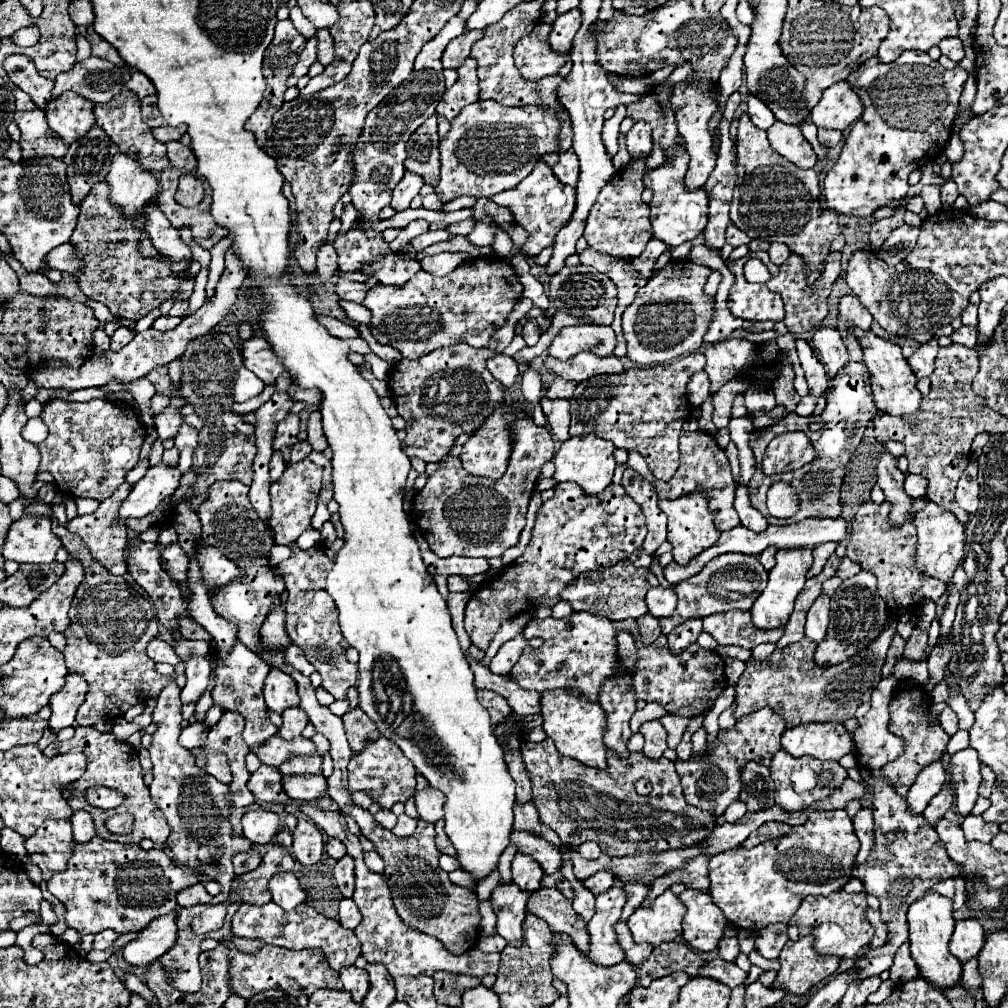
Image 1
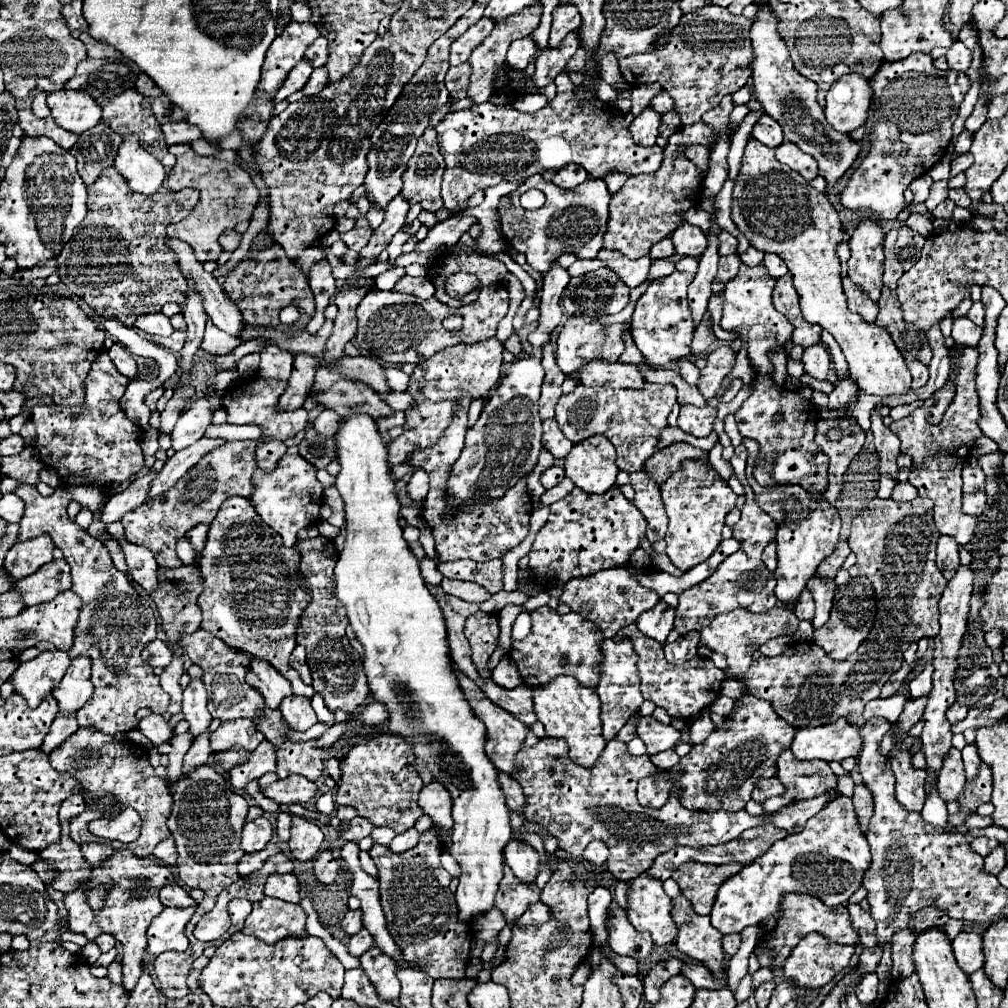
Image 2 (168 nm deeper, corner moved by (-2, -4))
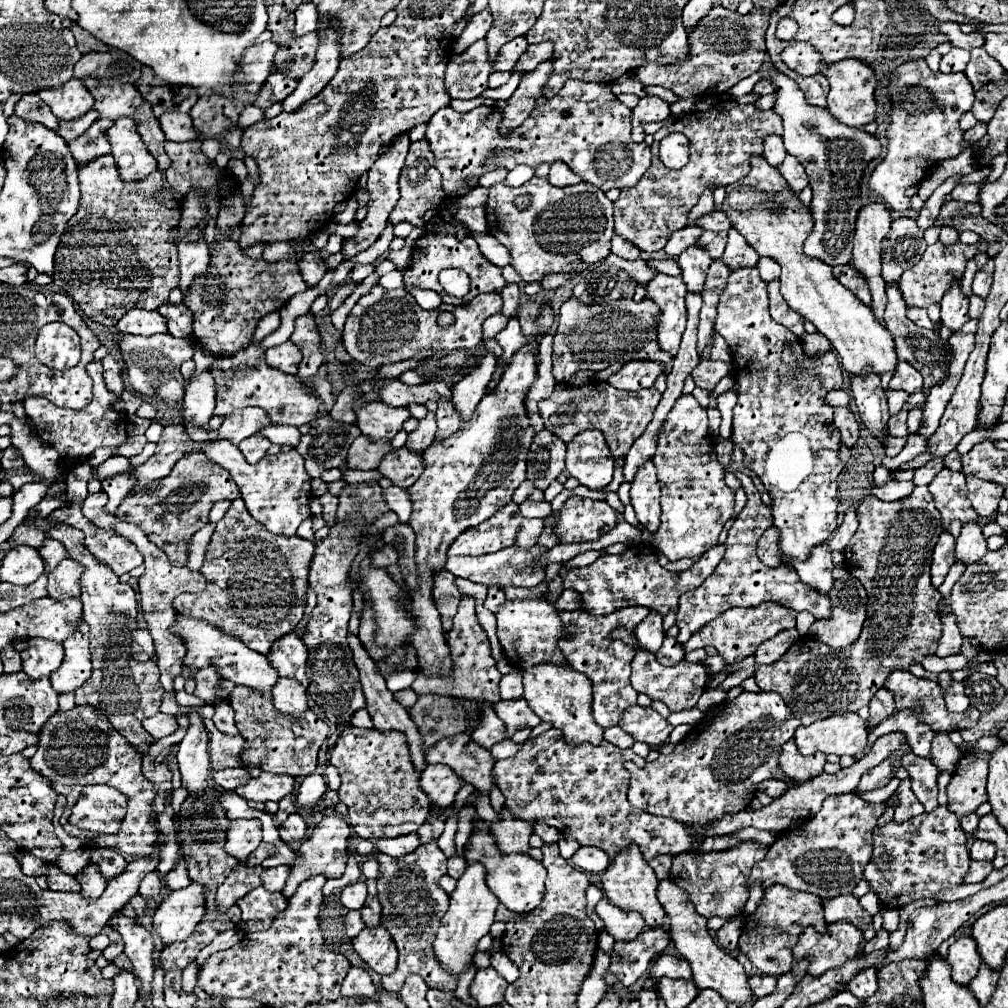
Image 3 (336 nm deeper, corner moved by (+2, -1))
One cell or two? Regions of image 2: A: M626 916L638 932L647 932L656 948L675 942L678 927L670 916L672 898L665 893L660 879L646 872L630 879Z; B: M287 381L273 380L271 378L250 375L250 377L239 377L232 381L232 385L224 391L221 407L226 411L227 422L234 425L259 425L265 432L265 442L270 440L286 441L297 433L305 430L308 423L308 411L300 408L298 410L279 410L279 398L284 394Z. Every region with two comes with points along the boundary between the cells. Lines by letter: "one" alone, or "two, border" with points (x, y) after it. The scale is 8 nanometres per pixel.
A: one
B: one

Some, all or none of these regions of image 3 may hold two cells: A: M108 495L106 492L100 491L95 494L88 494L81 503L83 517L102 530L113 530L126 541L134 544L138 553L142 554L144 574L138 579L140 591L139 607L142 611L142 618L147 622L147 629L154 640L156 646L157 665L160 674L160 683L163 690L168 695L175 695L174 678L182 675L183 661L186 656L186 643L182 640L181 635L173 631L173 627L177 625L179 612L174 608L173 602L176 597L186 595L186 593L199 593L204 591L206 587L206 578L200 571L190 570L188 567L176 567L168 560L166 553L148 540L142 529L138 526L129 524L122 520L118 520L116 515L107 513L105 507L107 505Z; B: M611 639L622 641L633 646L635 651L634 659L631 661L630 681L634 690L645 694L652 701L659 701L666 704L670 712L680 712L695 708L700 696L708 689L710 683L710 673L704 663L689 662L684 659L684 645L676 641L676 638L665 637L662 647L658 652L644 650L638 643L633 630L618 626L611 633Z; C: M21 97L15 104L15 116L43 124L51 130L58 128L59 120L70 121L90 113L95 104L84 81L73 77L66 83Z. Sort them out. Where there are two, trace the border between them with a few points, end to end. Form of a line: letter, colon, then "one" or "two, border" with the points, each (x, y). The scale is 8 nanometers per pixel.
A: one
B: two, border (655, 653), (655, 657), (664, 665), (672, 665), (683, 659)
C: two, border (37, 93), (53, 115), (59, 119)

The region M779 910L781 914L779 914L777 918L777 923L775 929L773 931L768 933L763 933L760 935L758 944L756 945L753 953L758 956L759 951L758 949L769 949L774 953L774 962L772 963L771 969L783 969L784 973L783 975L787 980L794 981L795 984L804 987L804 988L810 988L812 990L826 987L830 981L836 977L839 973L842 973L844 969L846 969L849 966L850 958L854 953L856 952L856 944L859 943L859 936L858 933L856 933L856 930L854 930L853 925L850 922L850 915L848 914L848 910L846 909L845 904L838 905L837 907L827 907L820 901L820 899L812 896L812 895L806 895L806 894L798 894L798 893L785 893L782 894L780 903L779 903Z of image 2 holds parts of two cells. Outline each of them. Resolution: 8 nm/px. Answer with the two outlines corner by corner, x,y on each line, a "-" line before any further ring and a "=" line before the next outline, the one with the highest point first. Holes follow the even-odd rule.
785,893
782,894
779,910
781,914
779,914
777,918
777,923
775,929
768,933
763,933
760,935
758,944
756,945
753,953
758,956
758,949
769,949
774,953
774,962
772,963
771,969
781,969
786,962
788,956
790,956
792,949
798,945
799,941
806,937
809,932
818,932
826,939
830,939
831,941
835,941
836,943
841,943
841,945
856,945
859,943
859,936
854,930
853,925
850,922
850,915
848,914
848,910
846,909
845,904
838,905
837,907
827,907
820,901
820,899
806,894
798,894
798,893
=
809,932
798,945
792,949
783,966
783,975
787,980
812,990
826,987
830,981
849,966
850,958
856,952
855,945
841,945
826,939
818,932

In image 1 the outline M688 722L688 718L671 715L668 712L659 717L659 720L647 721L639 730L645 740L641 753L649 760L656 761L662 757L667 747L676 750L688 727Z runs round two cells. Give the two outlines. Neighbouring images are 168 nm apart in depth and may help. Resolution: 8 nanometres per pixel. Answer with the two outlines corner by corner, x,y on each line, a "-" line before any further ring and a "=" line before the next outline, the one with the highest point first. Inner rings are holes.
666,712
666,715
659,717
659,721
664,725
667,732
667,747
676,750
676,746
680,744
684,731
688,727
688,718
=
659,720
647,721
640,726
639,732
645,740
641,753
649,760
660,759
667,748
667,732
664,725

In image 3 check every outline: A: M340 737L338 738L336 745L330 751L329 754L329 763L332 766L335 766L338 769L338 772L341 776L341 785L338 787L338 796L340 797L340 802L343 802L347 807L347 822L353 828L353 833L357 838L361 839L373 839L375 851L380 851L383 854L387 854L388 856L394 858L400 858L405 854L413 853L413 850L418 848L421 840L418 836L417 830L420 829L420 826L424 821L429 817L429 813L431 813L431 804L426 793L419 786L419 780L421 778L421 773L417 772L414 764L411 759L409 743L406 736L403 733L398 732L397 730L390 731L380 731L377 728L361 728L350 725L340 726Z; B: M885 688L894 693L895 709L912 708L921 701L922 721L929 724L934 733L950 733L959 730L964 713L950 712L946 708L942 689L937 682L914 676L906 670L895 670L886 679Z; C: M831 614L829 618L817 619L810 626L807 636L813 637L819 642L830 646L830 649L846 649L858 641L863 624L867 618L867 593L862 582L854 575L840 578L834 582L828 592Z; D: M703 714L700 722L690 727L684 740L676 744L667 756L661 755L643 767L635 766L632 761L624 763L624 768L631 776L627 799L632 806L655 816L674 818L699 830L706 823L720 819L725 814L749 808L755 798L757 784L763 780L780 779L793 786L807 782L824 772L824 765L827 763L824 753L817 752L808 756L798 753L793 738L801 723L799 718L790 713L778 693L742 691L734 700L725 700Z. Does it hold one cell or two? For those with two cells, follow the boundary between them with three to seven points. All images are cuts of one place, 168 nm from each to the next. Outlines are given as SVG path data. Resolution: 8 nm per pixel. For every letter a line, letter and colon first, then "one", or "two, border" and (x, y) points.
A: two, border (416, 832), (411, 831), (395, 837), (377, 837), (373, 839)
B: one
C: one
D: two, border (792, 740), (789, 739), (781, 747), (778, 755), (778, 765), (794, 783)

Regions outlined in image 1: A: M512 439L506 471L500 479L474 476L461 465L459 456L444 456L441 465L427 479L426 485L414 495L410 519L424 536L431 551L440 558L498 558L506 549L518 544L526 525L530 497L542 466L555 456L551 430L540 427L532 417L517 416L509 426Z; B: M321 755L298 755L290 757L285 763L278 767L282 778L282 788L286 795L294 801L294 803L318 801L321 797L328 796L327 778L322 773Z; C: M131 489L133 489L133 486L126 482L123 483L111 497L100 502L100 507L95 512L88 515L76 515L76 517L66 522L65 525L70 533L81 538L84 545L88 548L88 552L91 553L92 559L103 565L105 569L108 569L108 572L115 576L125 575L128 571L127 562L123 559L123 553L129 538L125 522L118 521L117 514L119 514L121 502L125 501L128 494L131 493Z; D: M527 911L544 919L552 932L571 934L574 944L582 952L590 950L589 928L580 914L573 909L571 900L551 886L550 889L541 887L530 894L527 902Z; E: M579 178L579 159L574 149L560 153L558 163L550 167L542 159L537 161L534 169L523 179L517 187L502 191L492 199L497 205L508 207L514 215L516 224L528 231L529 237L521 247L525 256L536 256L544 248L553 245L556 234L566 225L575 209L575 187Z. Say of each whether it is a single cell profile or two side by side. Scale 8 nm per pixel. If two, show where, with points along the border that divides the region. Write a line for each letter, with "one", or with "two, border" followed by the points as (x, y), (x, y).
A: one
B: two, border (320, 775), (308, 773), (283, 776)
C: one
D: one
E: two, border (552, 167), (552, 172), (558, 179), (574, 188)

